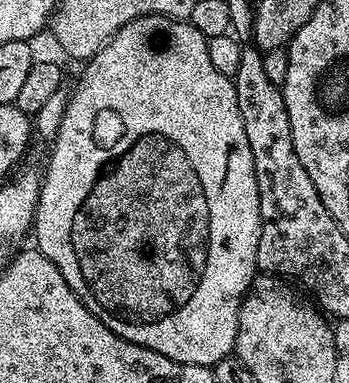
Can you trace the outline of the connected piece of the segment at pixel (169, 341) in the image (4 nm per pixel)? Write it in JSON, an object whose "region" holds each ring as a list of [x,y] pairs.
{"region":[[[140,17],[131,23],[127,23],[95,56],[89,58],[87,64],[82,69],[85,70],[82,71],[81,78],[77,81],[77,86],[72,86],[69,94],[69,102],[67,103],[67,111],[63,115],[63,123],[59,123],[59,131],[56,137],[52,138],[53,154],[49,157],[49,166],[43,169],[41,194],[37,200],[37,214],[33,217],[33,228],[31,230],[32,236],[37,236],[37,241],[35,241],[36,248],[40,249],[42,255],[47,259],[51,259],[51,263],[55,263],[55,267],[59,267],[59,275],[63,275],[63,279],[67,279],[67,283],[74,295],[107,328],[115,331],[115,335],[119,335],[125,341],[147,347],[151,351],[159,351],[159,355],[167,355],[167,359],[171,359],[175,363],[208,365],[210,367],[217,365],[223,358],[230,356],[235,350],[241,302],[245,300],[245,295],[249,292],[250,285],[253,284],[253,278],[258,276],[259,273],[257,267],[257,252],[259,251],[259,239],[261,238],[259,187],[255,179],[255,163],[251,155],[251,143],[247,143],[247,131],[243,127],[243,115],[239,115],[239,99],[237,98],[237,87],[234,78],[220,74],[218,68],[211,63],[206,37],[196,27],[189,24],[188,20],[175,17]]]}

